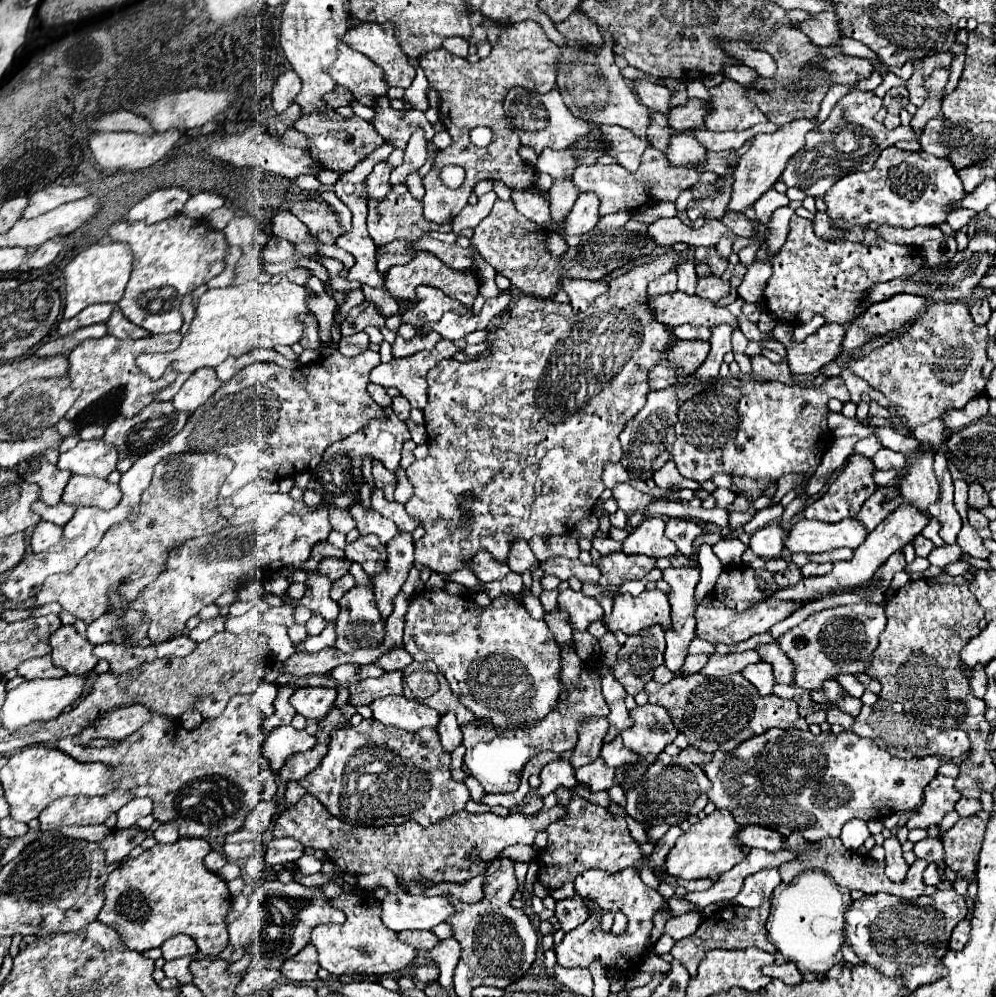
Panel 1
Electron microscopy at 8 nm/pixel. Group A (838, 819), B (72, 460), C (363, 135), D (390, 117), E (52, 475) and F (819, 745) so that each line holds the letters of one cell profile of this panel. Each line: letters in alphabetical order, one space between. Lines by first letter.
A F
B
C
D
E

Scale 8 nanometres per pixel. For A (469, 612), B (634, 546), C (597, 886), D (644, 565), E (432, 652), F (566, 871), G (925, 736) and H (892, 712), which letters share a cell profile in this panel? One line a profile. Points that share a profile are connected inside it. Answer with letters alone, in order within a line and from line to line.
A E
B
C
D
F
G H

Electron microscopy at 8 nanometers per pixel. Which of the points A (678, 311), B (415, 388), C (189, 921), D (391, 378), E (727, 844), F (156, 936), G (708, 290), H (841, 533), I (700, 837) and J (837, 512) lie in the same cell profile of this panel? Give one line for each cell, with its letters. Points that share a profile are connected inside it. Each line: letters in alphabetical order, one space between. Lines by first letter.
A
B D
C F
E I
G
H
J

